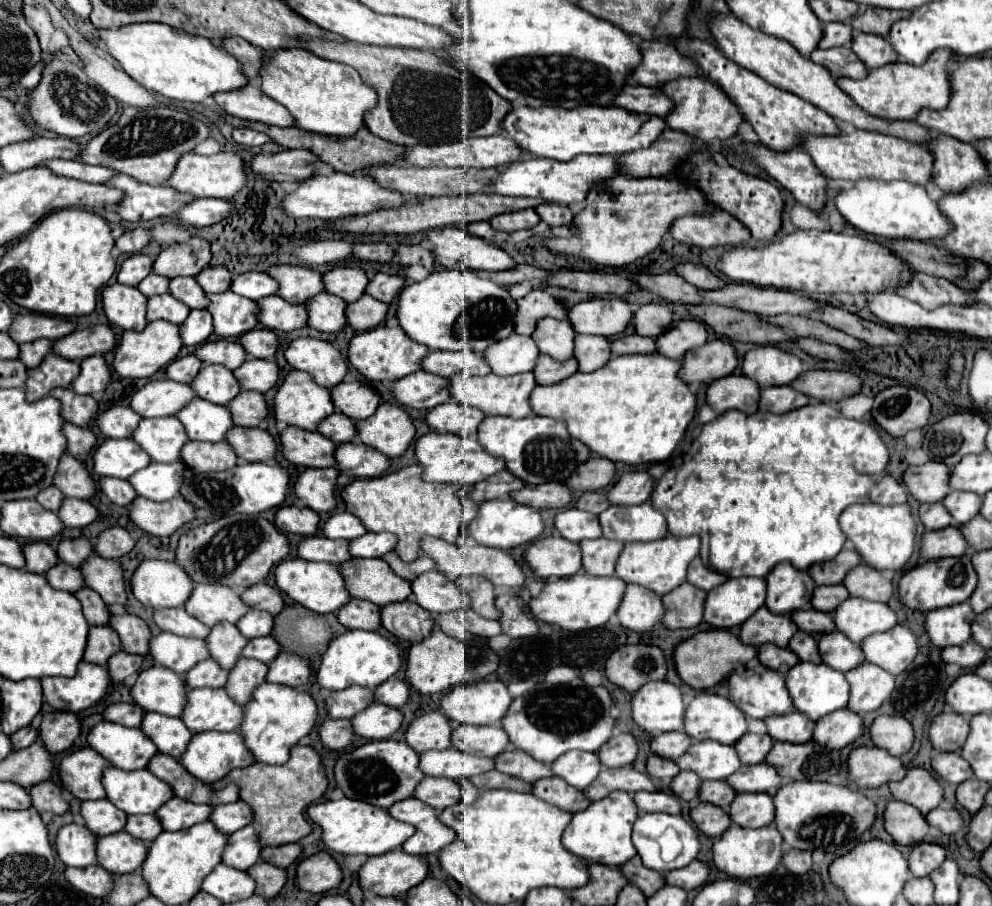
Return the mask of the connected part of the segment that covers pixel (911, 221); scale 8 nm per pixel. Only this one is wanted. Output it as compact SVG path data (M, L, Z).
M855 181L851 191L841 191L835 199L841 215L857 229L885 239L911 239L911 241L941 241L951 233L951 223L939 211L939 205L927 195L925 187L909 181Z

